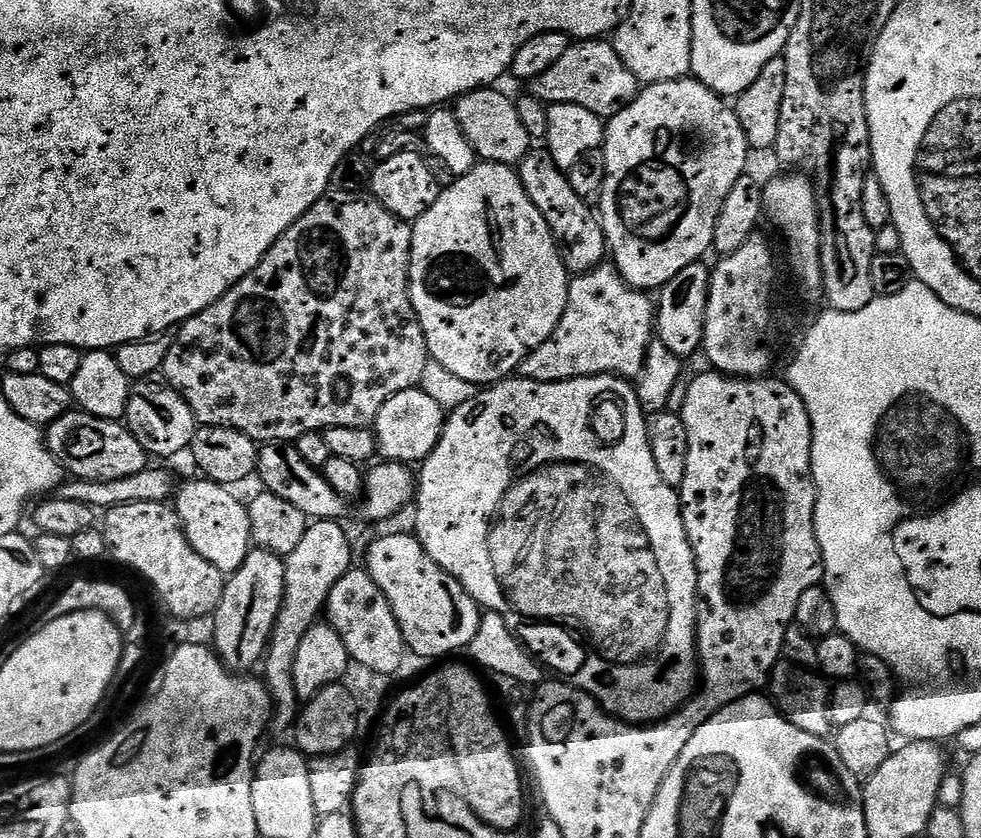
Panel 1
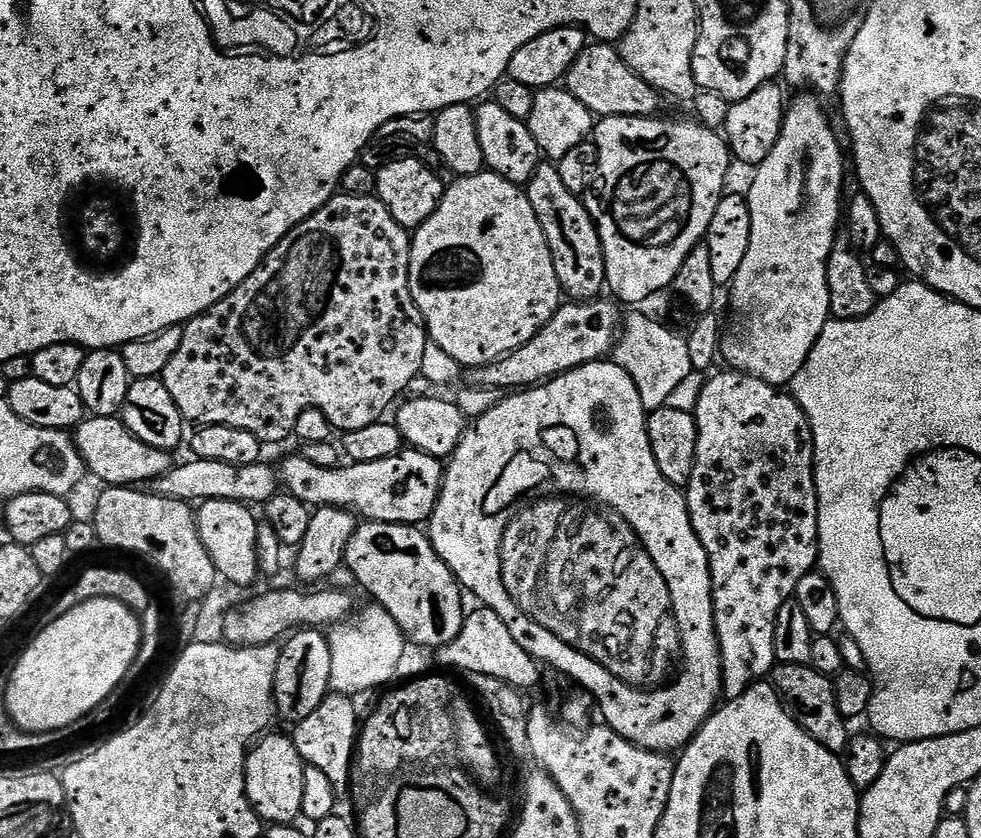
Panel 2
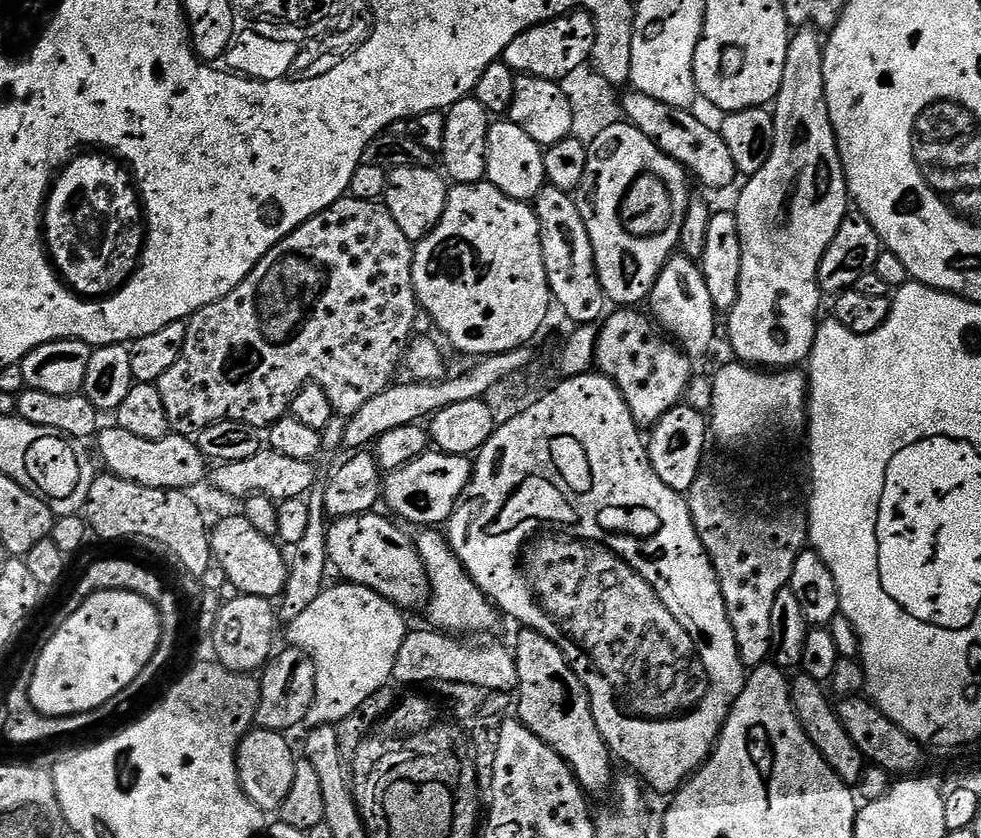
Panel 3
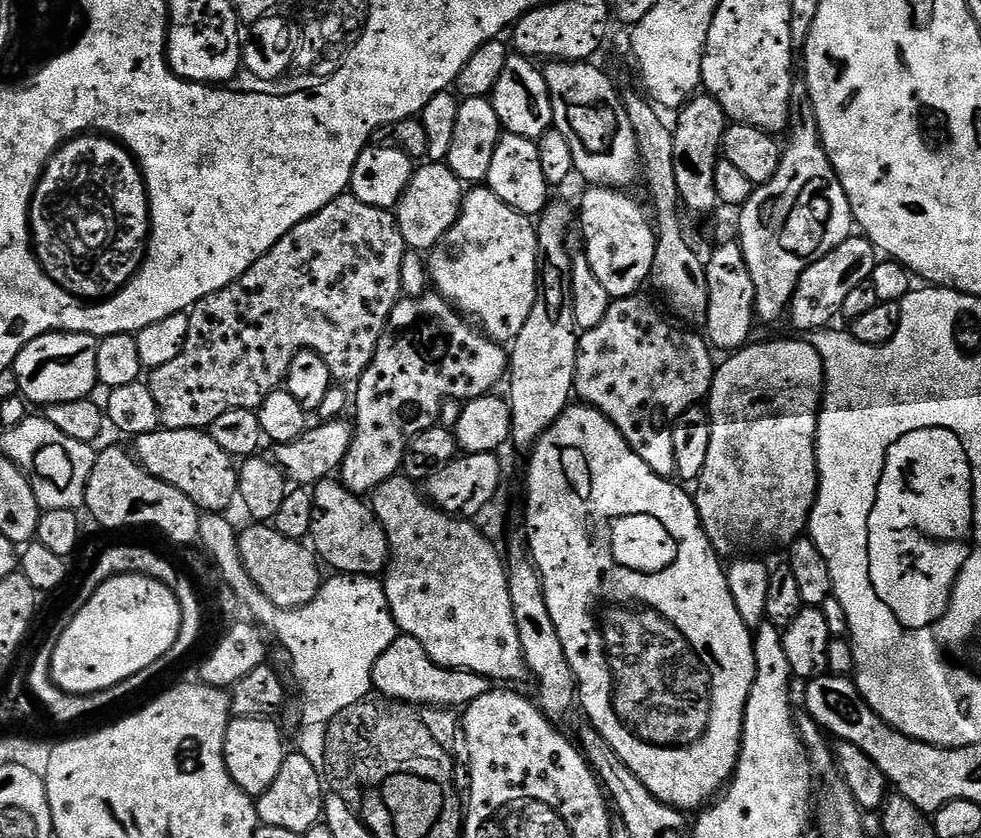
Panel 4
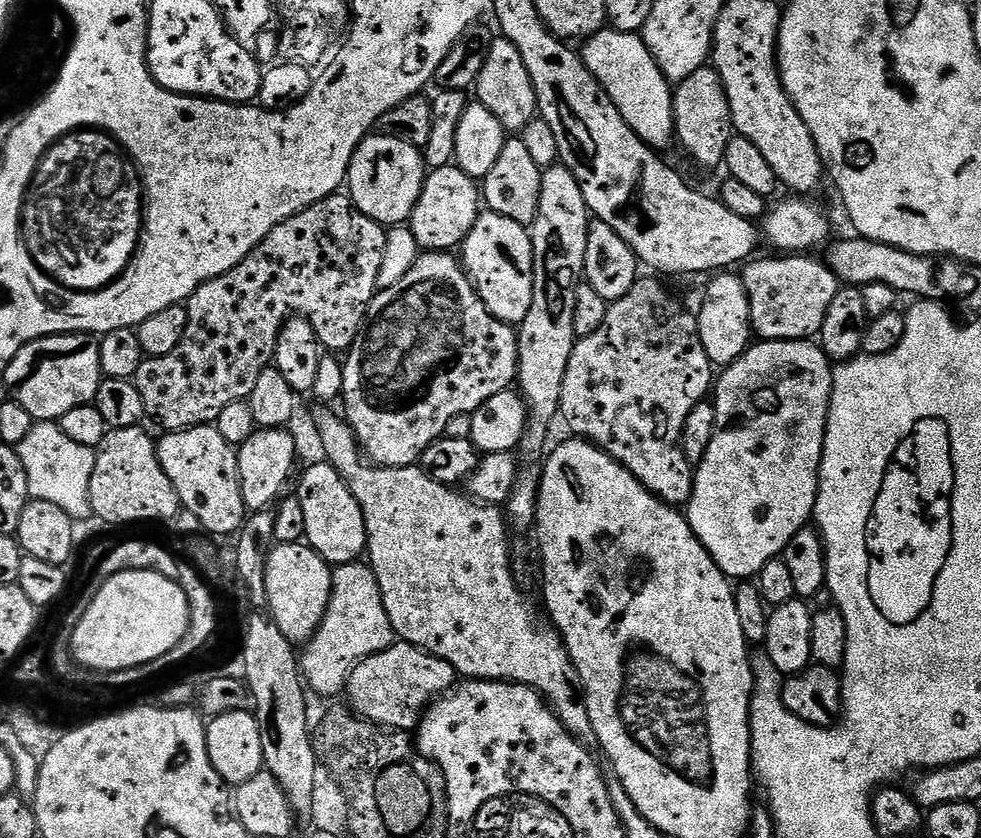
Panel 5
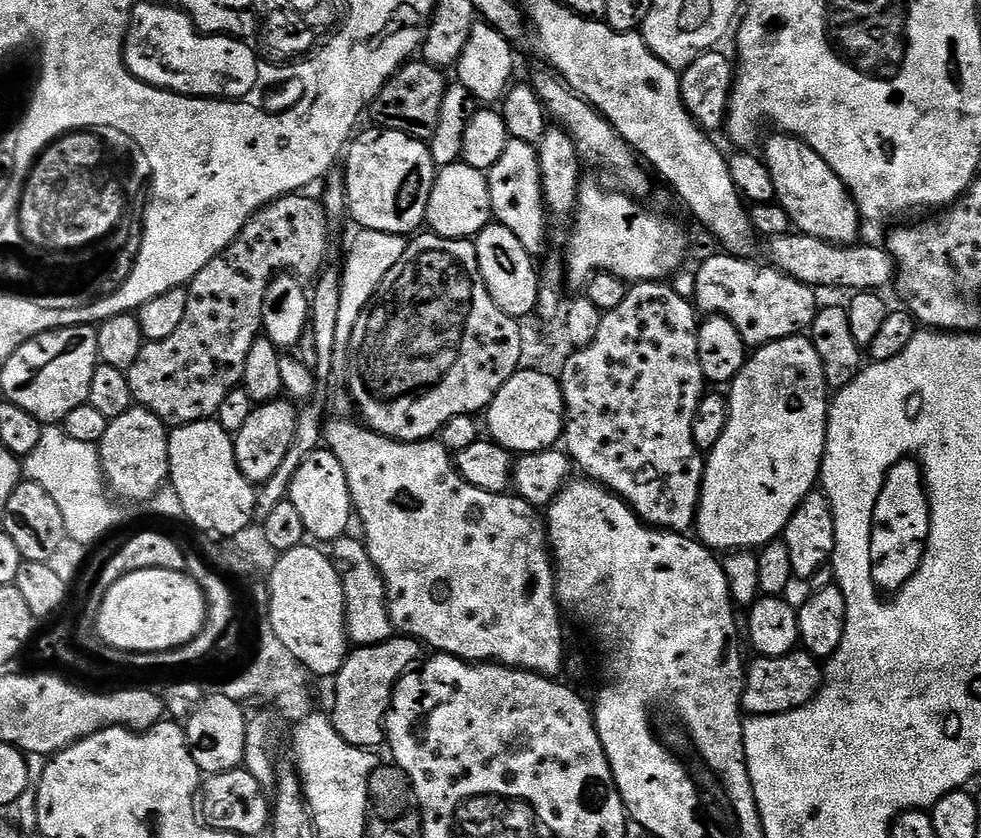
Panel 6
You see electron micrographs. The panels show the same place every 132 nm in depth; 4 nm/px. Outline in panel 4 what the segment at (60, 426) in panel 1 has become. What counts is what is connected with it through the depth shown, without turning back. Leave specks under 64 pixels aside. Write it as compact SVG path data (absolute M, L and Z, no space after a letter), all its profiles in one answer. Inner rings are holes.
M160 428L150 434L135 437L134 455L140 465L162 482L182 490L186 498L195 502L196 507L208 514L220 514L238 496L238 464L233 456L226 454L218 442L207 431L199 428L170 430Z

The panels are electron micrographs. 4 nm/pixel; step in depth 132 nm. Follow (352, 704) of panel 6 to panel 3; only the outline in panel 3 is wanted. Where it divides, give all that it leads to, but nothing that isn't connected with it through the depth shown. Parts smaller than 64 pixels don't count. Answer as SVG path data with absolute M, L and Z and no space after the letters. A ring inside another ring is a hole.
M424 626L421 632L409 631L402 642L402 650L398 650L398 658L394 662L392 680L400 684L428 684L436 680L440 684L446 682L466 682L466 686L482 686L486 690L495 692L515 693L520 687L518 682L518 666L516 665L516 653L511 647L499 644L492 638L461 638L456 634L449 634L431 627Z

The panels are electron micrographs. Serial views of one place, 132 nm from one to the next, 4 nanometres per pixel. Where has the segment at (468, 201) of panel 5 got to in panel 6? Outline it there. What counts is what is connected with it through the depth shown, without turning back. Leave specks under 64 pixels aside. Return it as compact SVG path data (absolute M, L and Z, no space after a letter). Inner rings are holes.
M463 162L437 171L424 215L424 224L431 235L451 240L472 240L493 220L490 186L485 172Z

